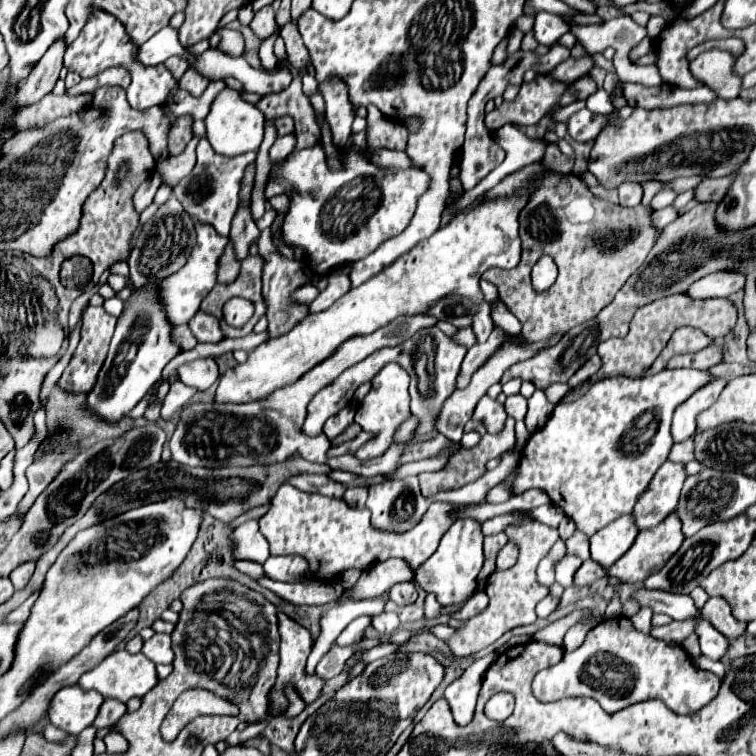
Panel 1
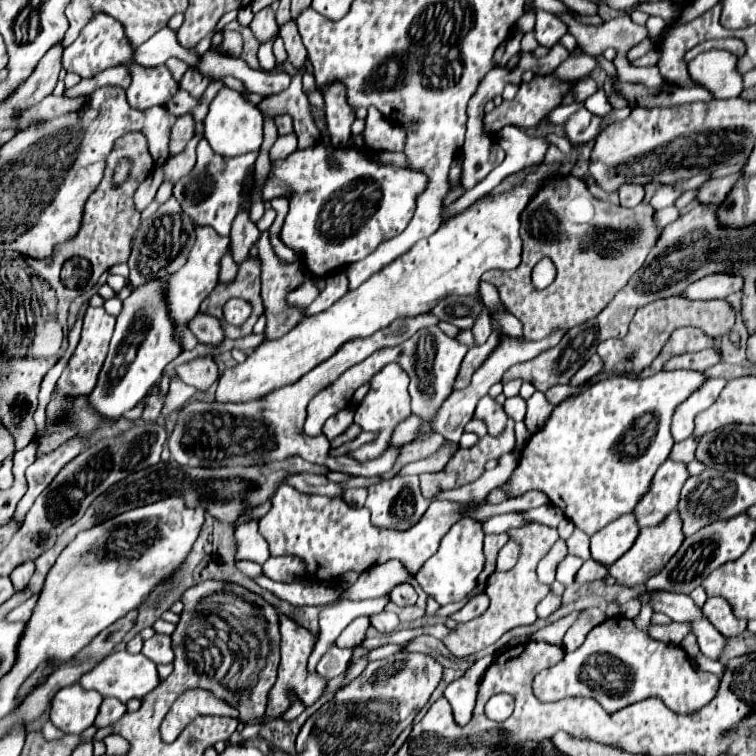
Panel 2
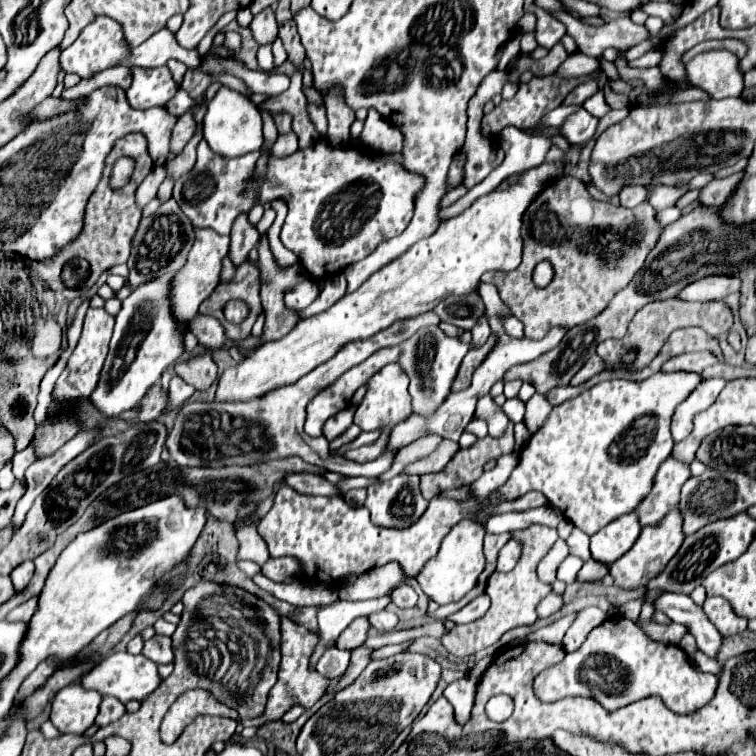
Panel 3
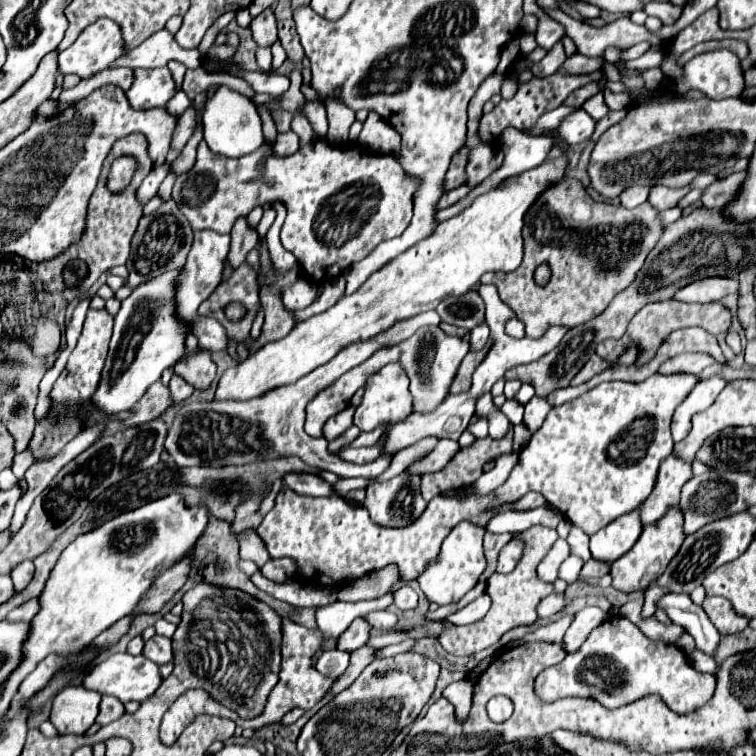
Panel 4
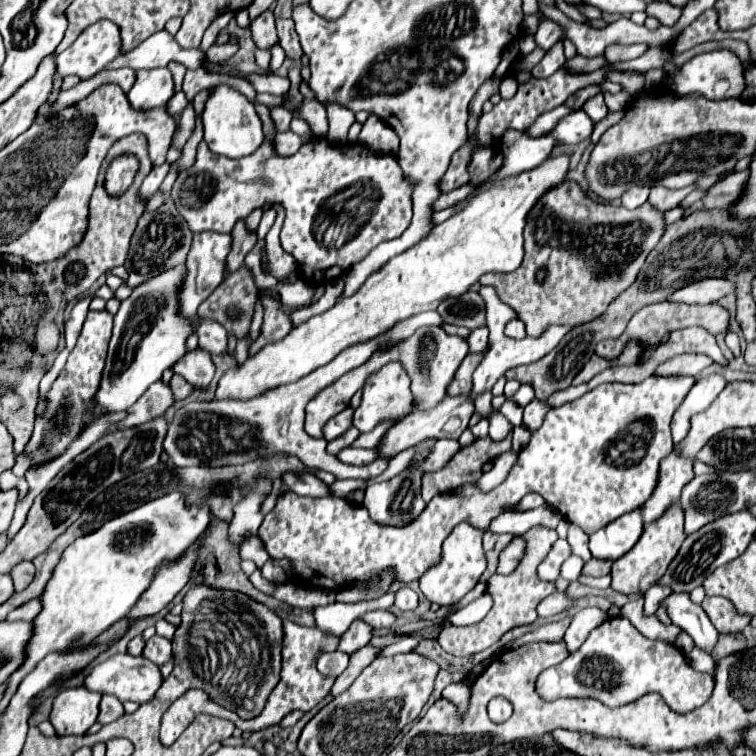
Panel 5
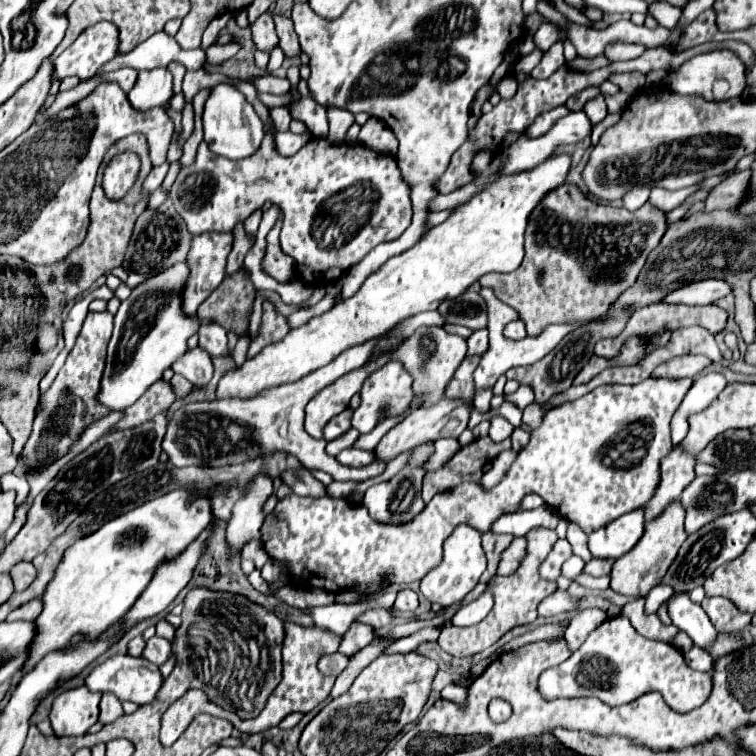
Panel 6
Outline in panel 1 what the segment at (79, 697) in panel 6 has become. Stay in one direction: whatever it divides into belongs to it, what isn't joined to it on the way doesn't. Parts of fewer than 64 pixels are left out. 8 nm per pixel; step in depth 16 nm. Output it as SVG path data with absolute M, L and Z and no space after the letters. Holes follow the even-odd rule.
M78 684L66 686L50 702L50 722L66 734L80 734L92 726L102 702L98 692L86 692Z

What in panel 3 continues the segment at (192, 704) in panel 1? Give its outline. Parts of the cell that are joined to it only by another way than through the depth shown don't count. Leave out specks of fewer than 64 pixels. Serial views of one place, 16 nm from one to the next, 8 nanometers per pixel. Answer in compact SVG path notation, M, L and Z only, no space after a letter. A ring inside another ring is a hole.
M188 690L184 692L166 712L164 720L162 720L162 742L164 744L172 744L182 730L198 716L198 714L210 714L210 716L224 716L224 718L232 718L238 724L246 724L242 722L234 710L230 710L228 706L220 704L216 698L212 698L206 690Z

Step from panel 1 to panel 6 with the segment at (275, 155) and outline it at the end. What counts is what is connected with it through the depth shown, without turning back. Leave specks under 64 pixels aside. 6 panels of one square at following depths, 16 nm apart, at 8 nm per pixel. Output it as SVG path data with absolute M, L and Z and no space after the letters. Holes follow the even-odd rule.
M278 132L276 134L276 146L282 156L296 154L304 144L308 144L314 138L314 134L292 134L292 132Z

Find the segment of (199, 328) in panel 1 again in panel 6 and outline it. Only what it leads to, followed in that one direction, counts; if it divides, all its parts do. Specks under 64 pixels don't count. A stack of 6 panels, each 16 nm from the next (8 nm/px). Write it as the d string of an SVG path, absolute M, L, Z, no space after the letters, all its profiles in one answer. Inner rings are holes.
M204 320L204 322L200 324L198 336L200 336L200 348L206 350L210 356L216 356L216 358L226 358L226 356L230 356L226 330L220 328L220 324L216 324L216 322L208 324L208 320Z

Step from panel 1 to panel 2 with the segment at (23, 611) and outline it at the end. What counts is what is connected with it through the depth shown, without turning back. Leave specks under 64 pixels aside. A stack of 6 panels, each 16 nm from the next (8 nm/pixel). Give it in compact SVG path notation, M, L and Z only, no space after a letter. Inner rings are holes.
M34 595L32 598L28 598L22 606L18 606L18 608L14 608L8 616L6 616L6 620L8 622L26 622L26 620L30 620L30 616L32 616L32 610L34 610L34 606L36 606L36 600L38 600L39 595Z

